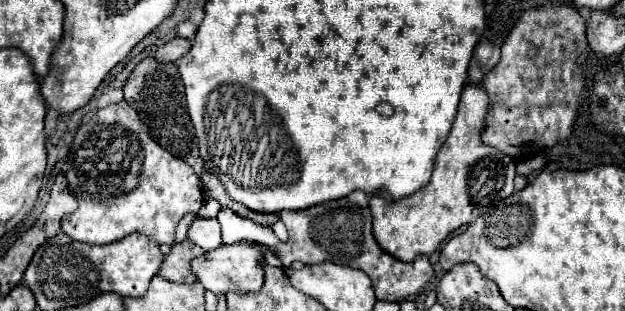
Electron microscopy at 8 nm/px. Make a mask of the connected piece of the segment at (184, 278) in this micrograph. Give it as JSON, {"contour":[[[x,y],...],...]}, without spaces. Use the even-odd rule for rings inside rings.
{"contour":[[[182,241],[182,243],[172,245],[172,253],[164,257],[160,275],[176,283],[194,283],[196,275],[190,269],[190,261],[202,253],[204,251],[196,247],[192,241]]]}

